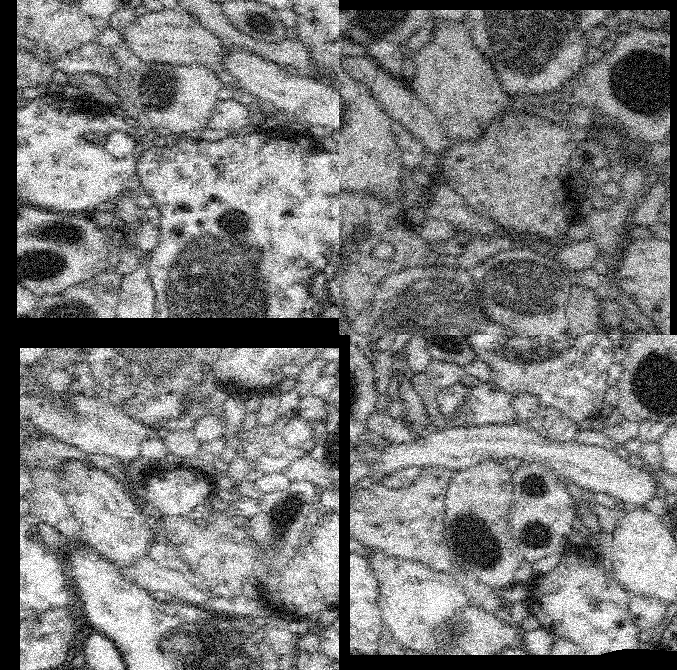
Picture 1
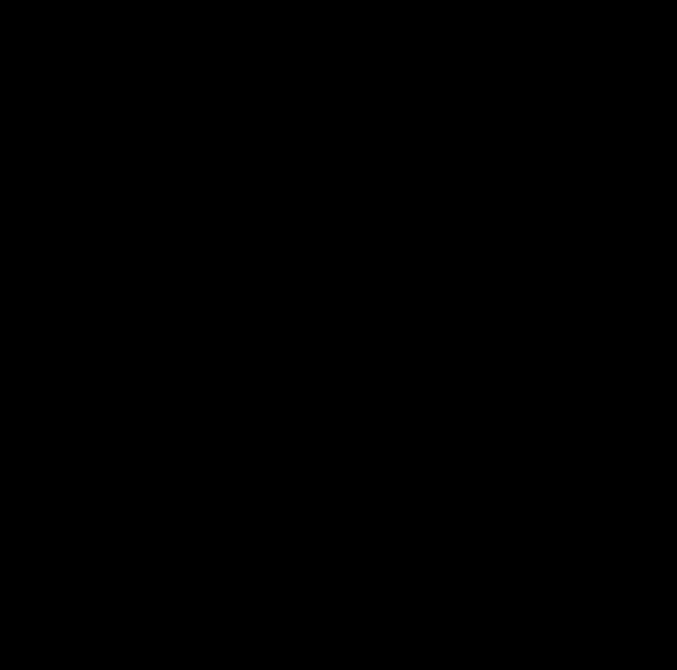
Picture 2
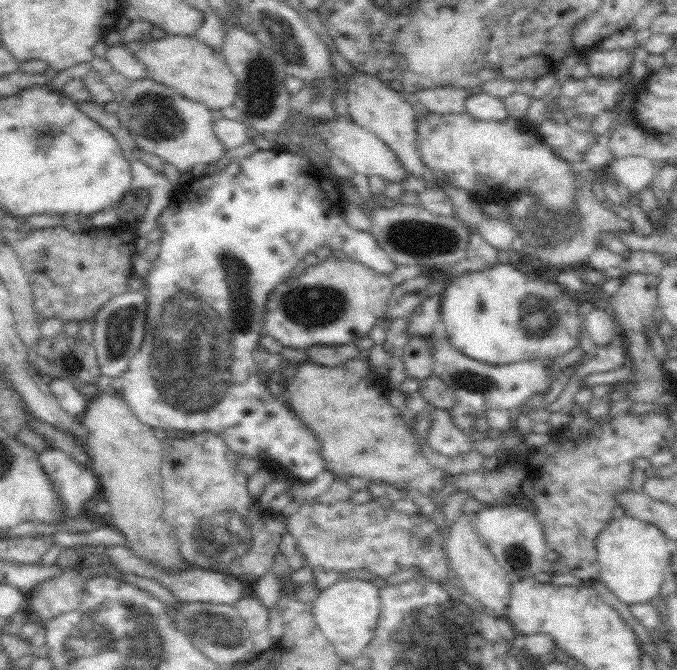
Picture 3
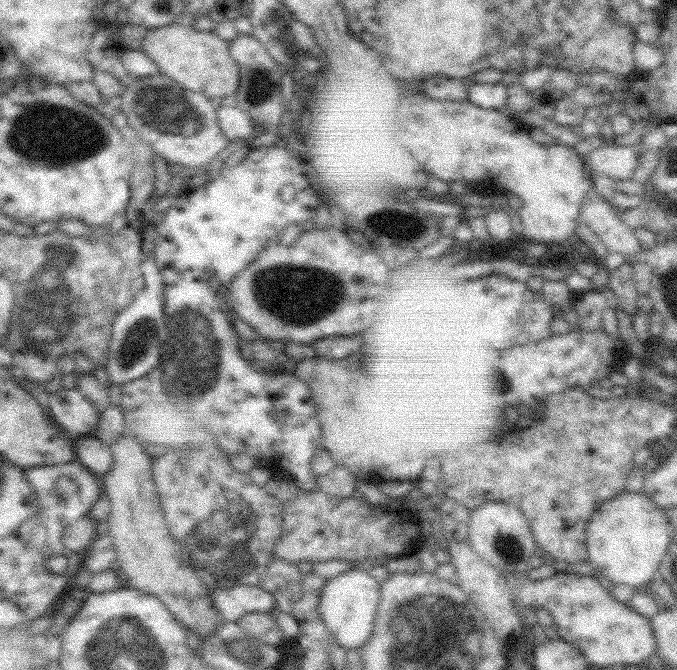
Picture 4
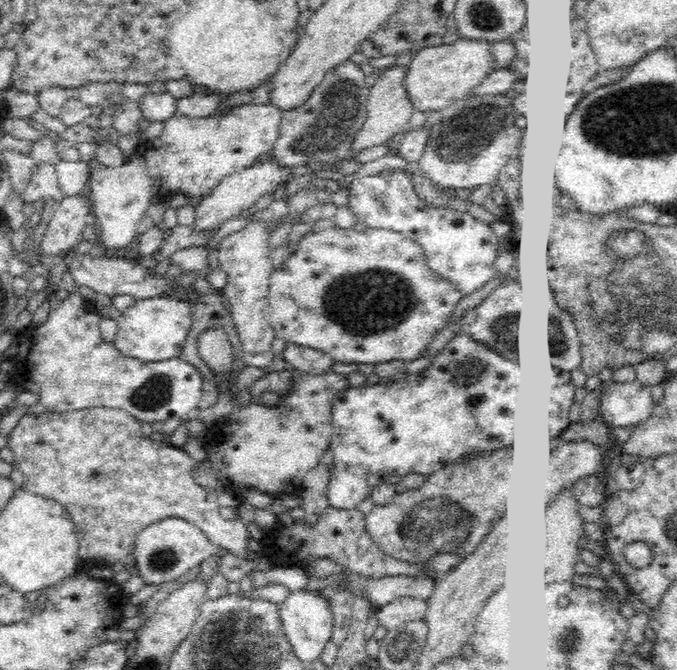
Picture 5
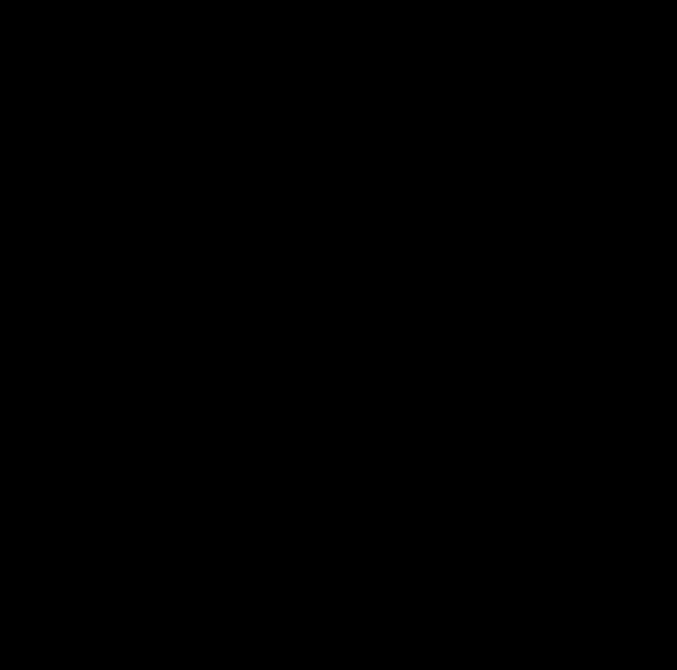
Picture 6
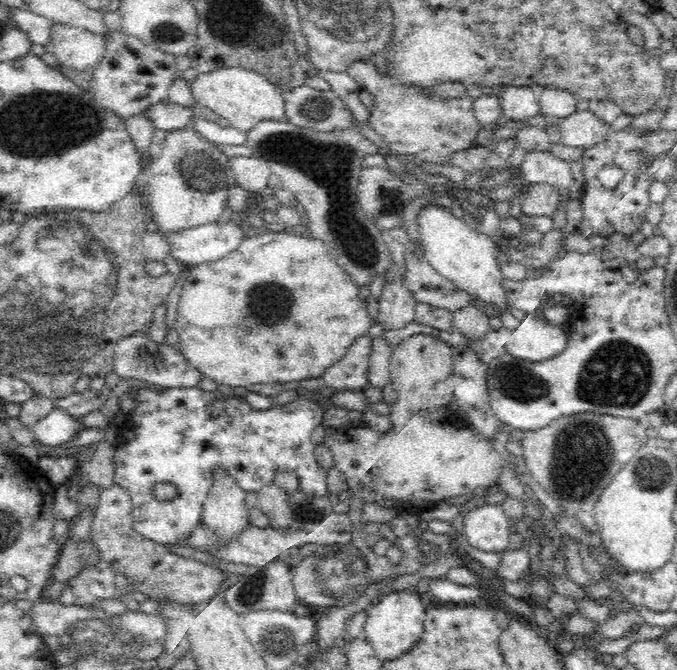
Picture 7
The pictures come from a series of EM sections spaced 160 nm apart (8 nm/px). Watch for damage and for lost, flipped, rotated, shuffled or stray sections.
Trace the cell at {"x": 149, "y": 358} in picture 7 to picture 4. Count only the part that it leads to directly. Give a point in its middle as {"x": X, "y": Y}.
{"x": 137, "y": 333}

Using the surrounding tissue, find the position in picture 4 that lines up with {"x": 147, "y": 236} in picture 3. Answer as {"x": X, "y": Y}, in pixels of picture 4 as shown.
{"x": 142, "y": 225}

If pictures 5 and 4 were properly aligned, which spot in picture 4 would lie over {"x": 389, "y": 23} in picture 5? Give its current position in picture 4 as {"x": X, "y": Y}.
{"x": 265, "y": 13}

